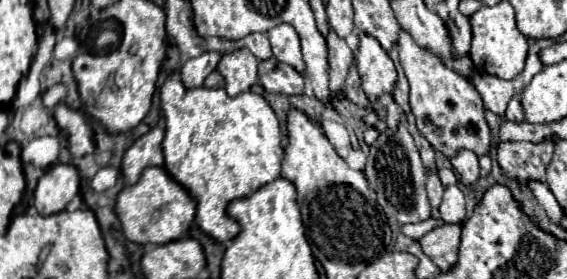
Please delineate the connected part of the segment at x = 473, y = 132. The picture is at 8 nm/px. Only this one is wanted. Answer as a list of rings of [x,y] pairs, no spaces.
[[[400,31],[398,51],[400,65],[410,83],[410,109],[416,115],[418,131],[448,159],[452,159],[452,155],[456,155],[460,149],[470,149],[478,157],[486,155],[490,151],[490,129],[484,117],[482,97],[474,83],[448,69],[430,51],[418,47],[406,31]]]

